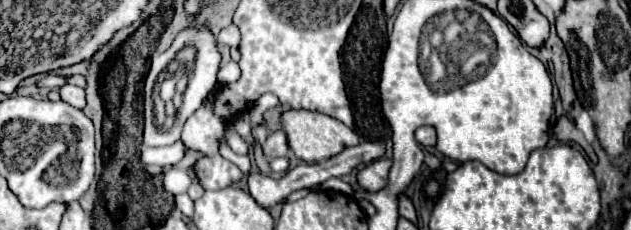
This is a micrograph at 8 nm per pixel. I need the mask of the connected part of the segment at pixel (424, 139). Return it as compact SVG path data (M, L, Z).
M419 127L415 131L415 139L419 145L423 147L429 147L429 145L435 145L435 129L433 127Z

